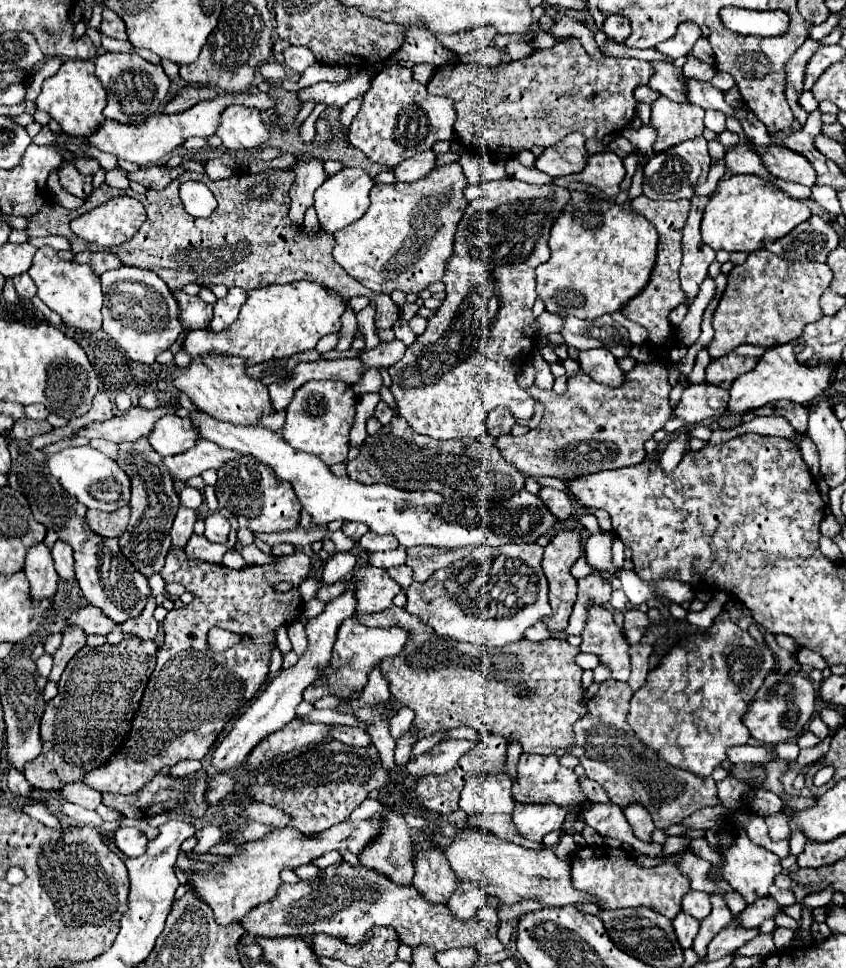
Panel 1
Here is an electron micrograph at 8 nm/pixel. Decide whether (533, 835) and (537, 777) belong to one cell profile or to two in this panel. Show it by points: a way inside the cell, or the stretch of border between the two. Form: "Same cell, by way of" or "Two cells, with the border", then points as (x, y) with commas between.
Two cells, with the border (515, 802), (531, 804), (554, 804), (562, 807), (562, 809), (565, 809), (565, 812), (567, 812)

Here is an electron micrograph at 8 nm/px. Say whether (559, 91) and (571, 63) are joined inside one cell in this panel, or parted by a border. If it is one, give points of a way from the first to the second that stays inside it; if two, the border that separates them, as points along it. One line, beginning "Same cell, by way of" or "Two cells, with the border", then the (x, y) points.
Same cell, by way of (560, 72)

